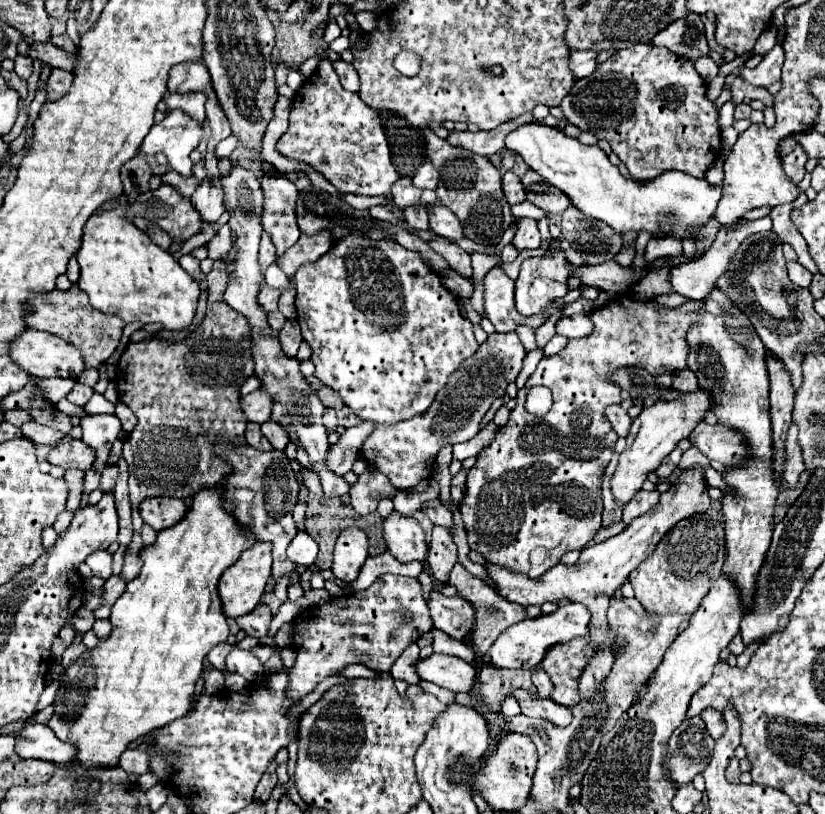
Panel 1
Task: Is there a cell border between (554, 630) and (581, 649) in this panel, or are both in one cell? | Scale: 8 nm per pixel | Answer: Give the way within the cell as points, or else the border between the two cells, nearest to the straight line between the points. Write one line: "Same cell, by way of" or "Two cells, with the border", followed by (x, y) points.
Two cells, with the border (541, 665), (541, 661), (544, 659), (548, 648), (556, 644), (569, 642), (572, 638), (587, 637)

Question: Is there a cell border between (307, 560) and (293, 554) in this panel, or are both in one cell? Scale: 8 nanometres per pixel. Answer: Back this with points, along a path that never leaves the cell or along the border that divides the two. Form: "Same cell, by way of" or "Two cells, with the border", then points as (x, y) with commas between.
Same cell, by way of (300, 557)

